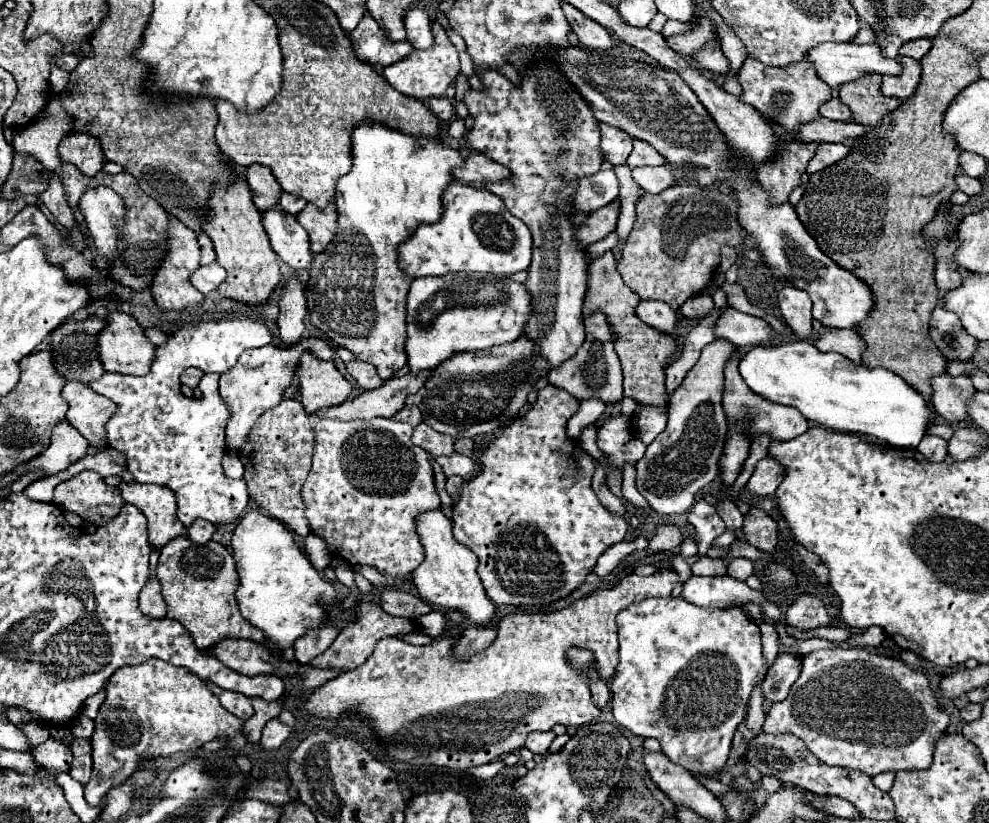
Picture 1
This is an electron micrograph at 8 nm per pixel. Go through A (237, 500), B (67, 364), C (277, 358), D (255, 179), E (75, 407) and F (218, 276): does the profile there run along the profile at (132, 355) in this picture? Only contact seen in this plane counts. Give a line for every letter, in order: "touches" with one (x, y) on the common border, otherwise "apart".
A: touches (135, 375)
B: touches (97, 346)
C: apart
D: apart
E: apart
F: apart

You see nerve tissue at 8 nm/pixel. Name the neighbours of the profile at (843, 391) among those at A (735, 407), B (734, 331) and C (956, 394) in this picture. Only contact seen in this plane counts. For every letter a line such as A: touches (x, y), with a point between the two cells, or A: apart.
A: touches (766, 398)
B: touches (760, 344)
C: touches (934, 409)

